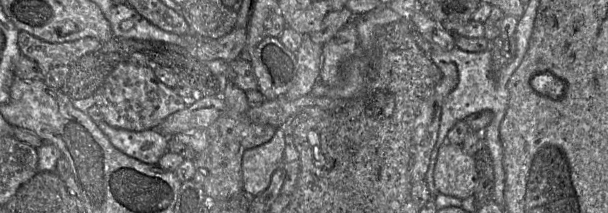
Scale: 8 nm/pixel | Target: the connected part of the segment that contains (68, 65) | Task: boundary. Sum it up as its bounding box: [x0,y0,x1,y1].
[17,31,104,89]

